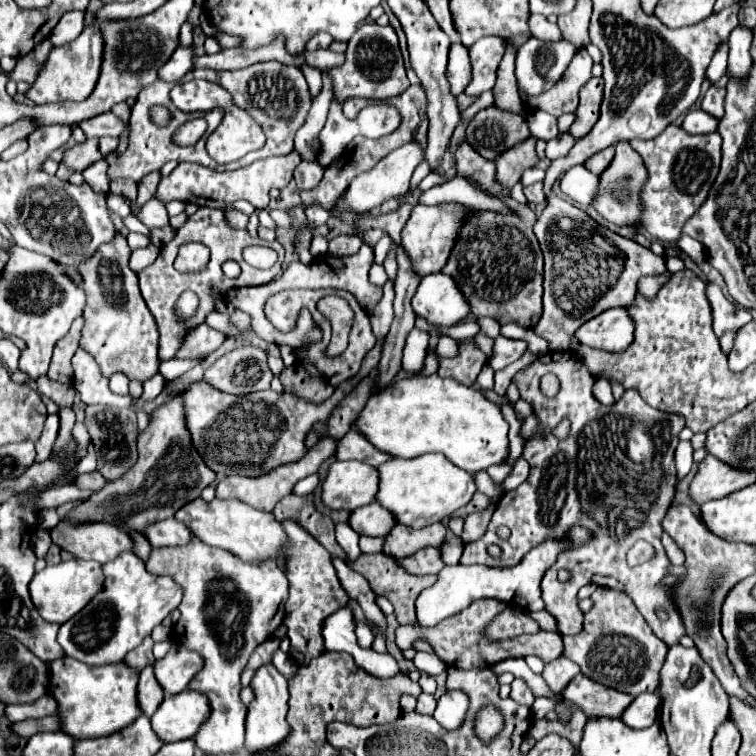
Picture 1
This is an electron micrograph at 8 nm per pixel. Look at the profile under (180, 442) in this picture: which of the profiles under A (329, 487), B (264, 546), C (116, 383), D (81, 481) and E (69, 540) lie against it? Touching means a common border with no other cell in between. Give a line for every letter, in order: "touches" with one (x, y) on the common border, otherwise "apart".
A: apart
B: touches (185, 504)
C: apart
D: touches (101, 488)
E: touches (93, 522)

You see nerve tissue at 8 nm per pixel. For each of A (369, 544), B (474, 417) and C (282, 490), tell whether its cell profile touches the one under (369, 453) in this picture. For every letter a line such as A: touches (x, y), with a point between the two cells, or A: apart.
A: apart
B: touches (372, 443)
C: touches (336, 448)

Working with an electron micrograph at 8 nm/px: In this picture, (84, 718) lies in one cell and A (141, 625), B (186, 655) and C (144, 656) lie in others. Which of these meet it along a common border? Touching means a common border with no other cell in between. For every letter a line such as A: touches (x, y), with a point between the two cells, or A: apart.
A: touches (92, 664)
B: apart
C: touches (130, 666)

